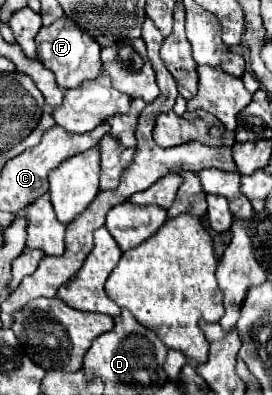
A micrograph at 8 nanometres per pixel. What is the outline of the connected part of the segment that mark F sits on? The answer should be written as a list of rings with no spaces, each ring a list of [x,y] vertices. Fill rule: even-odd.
[[[61,17],[53,25],[41,27],[35,41],[37,41],[37,55],[39,55],[37,59],[55,73],[59,87],[63,87],[63,89],[79,87],[83,81],[97,79],[101,75],[99,43],[95,43],[95,39],[91,39],[91,35],[87,35],[87,31],[75,27],[75,23],[71,19]]]

